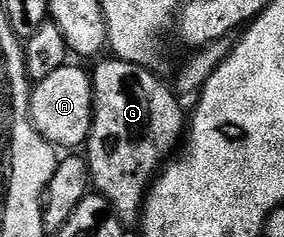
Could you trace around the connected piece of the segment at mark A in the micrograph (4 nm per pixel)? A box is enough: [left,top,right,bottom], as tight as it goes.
[29,63,93,151]

